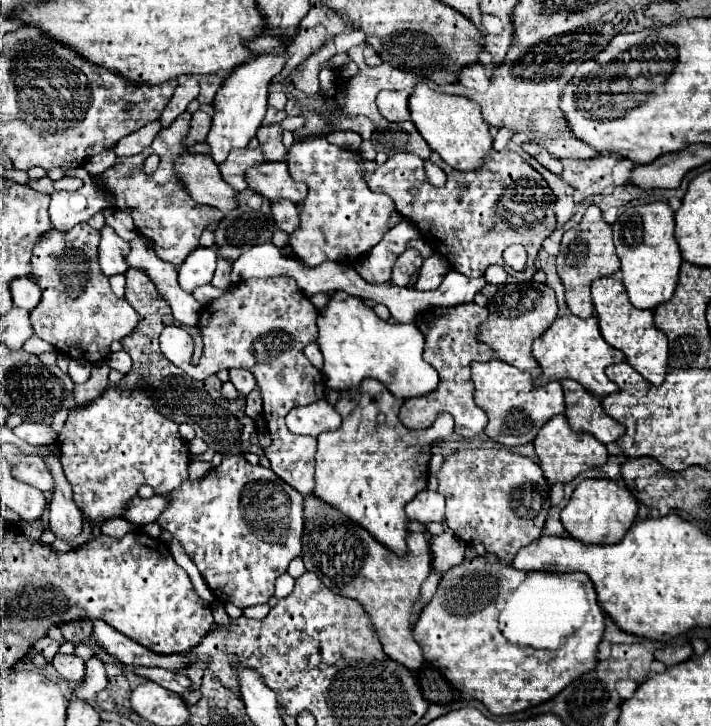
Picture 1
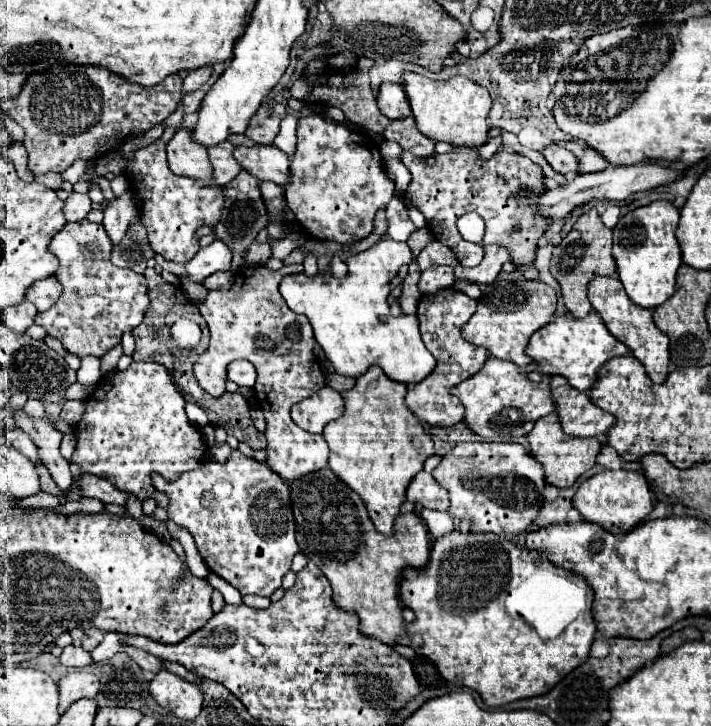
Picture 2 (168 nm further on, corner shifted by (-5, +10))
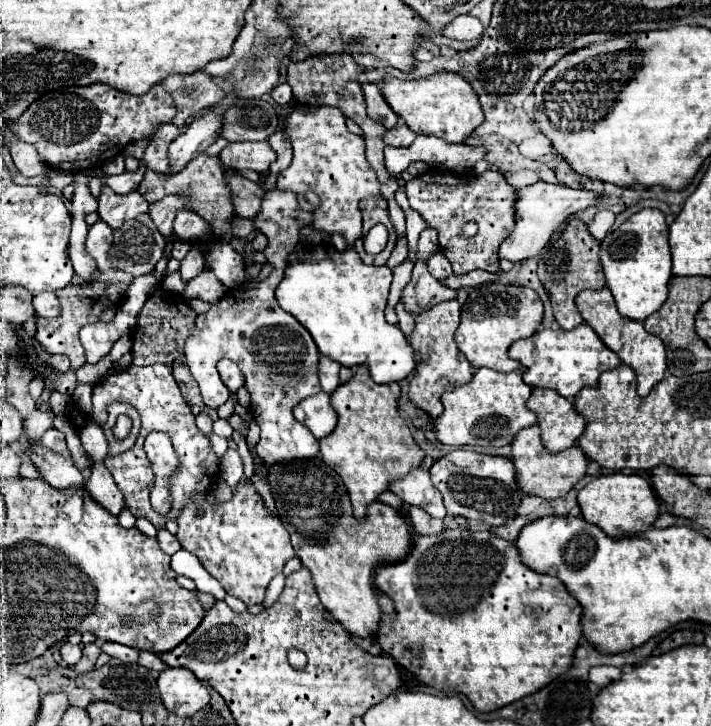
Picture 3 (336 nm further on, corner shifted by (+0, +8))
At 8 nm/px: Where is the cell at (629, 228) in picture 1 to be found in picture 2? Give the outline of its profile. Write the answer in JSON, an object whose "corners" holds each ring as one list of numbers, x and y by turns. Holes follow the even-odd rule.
{"corners":[[654,201,628,211,614,227,612,255,616,259,618,279,636,305,654,309,662,305,676,289,676,273,682,265,682,253,676,239,678,217,680,211,670,201]]}

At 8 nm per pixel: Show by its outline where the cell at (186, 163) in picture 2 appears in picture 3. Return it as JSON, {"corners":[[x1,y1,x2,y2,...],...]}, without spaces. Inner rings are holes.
{"corners":[[165,123,157,127,153,137,149,139,149,145,143,153,143,163,147,169,157,173,169,171,169,159,167,159,167,145,179,135,179,129,173,123]]}

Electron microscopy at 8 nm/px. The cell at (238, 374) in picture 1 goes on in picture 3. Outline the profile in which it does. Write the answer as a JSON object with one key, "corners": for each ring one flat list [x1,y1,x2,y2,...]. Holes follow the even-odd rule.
{"corners":[[221,359,221,361,217,363,217,371,219,371,219,375,221,375,221,381,225,383,225,387,227,387,231,393,235,393,239,387,243,387,245,379,243,379,243,373,241,373,241,369,237,367,237,363,233,363,233,361,229,361,229,359]]}

